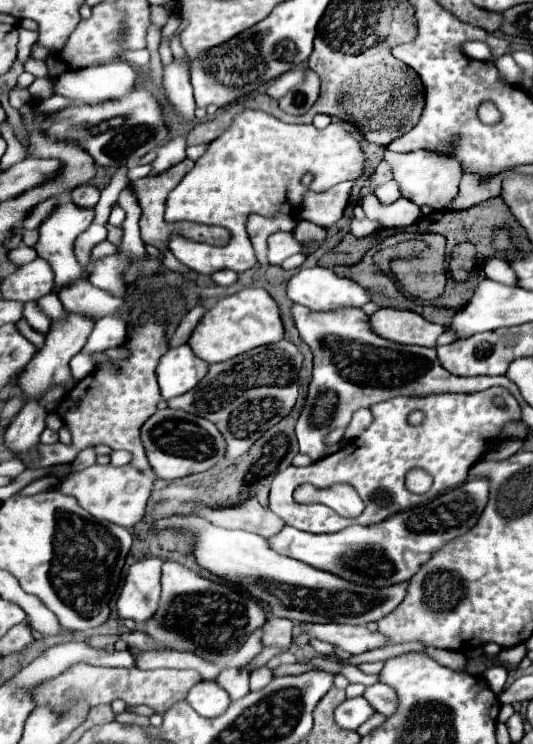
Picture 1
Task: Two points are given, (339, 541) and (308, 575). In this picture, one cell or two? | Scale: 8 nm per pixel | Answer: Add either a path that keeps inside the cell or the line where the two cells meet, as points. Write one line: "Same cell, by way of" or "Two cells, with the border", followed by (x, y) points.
Two cells, with the border (268, 539), (269, 545), (278, 554), (301, 560), (320, 570), (327, 570), (332, 572), (332, 574), (340, 575), (342, 578), (373, 586)

